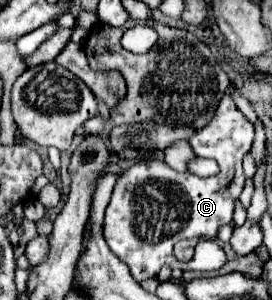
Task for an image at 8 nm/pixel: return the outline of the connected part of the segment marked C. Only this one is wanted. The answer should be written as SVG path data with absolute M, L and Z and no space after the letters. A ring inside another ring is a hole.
M226 94L218 104L214 118L194 132L192 150L202 158L214 158L220 166L216 176L200 178L190 172L176 172L162 160L136 162L120 174L112 200L106 208L104 238L110 250L132 268L132 276L142 282L158 276L164 264L174 266L174 244L184 238L216 238L220 226L230 224L236 200L244 188L242 160L250 152L254 140L254 124L236 108ZM144 236L144 240L140 238ZM134 244L134 248L132 248Z

